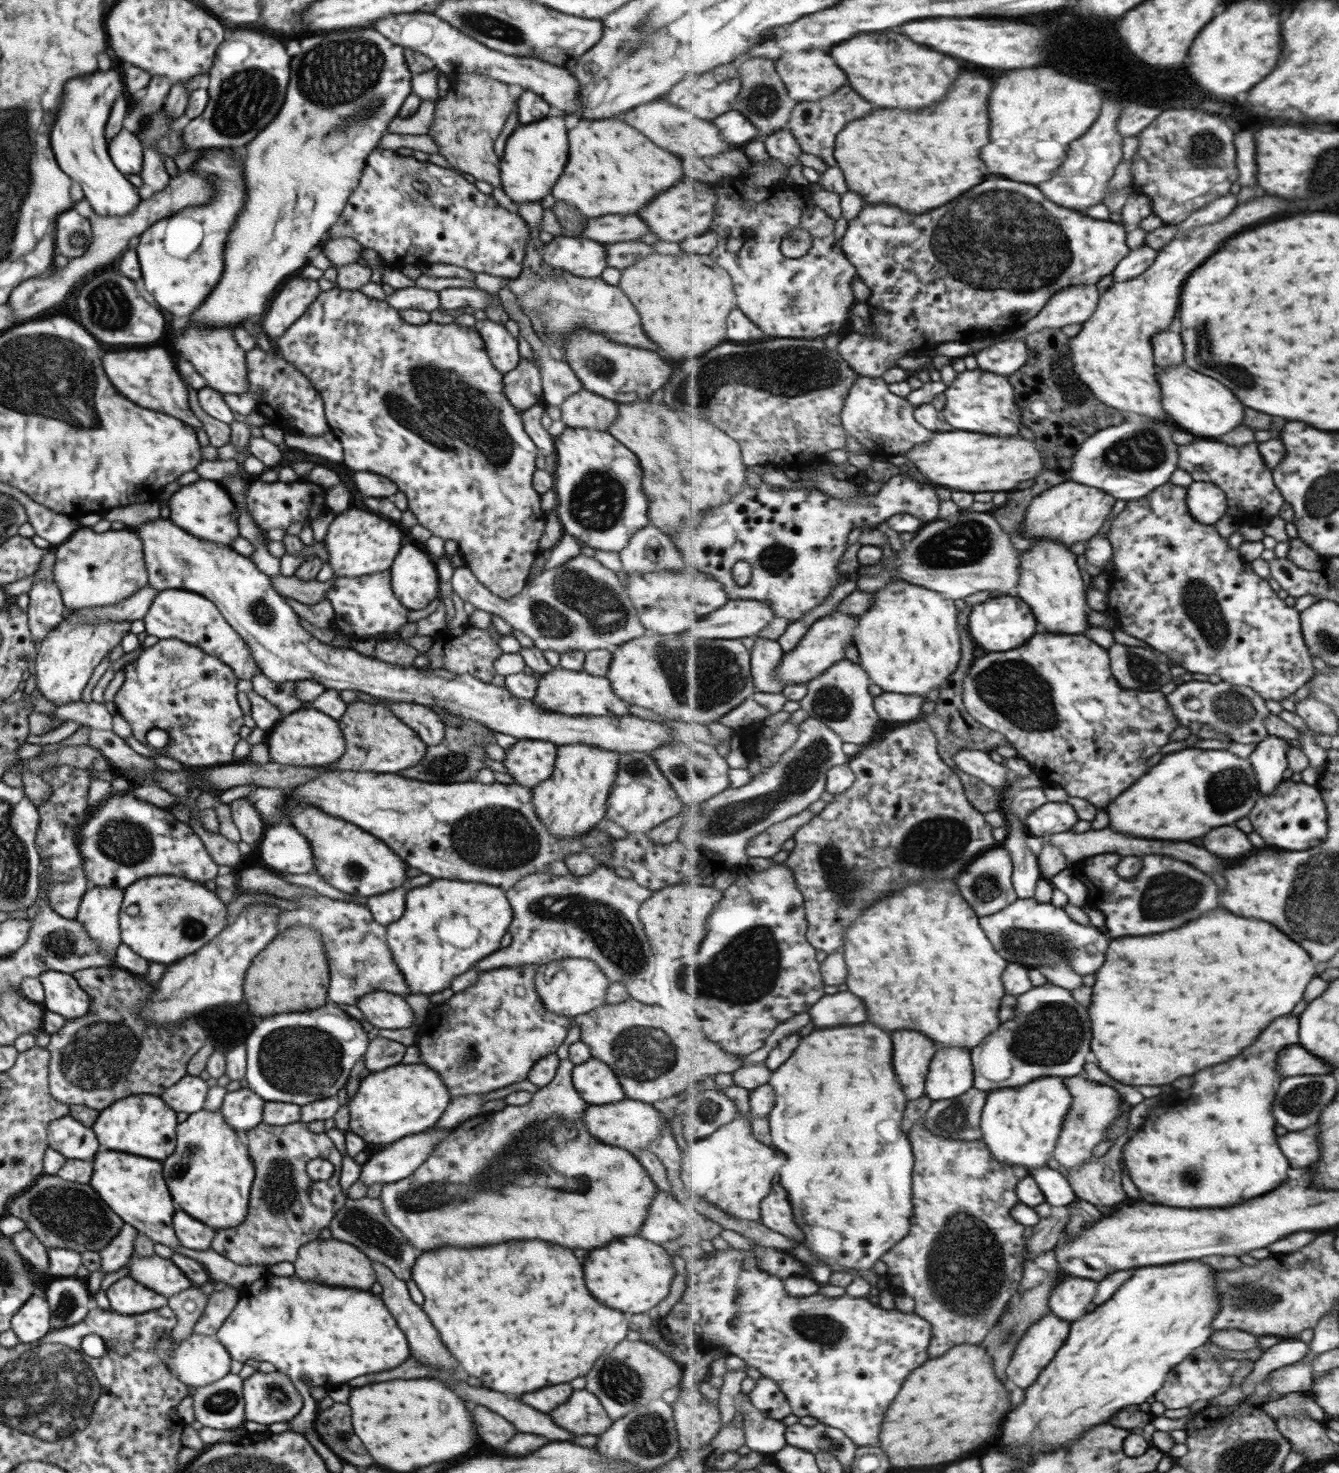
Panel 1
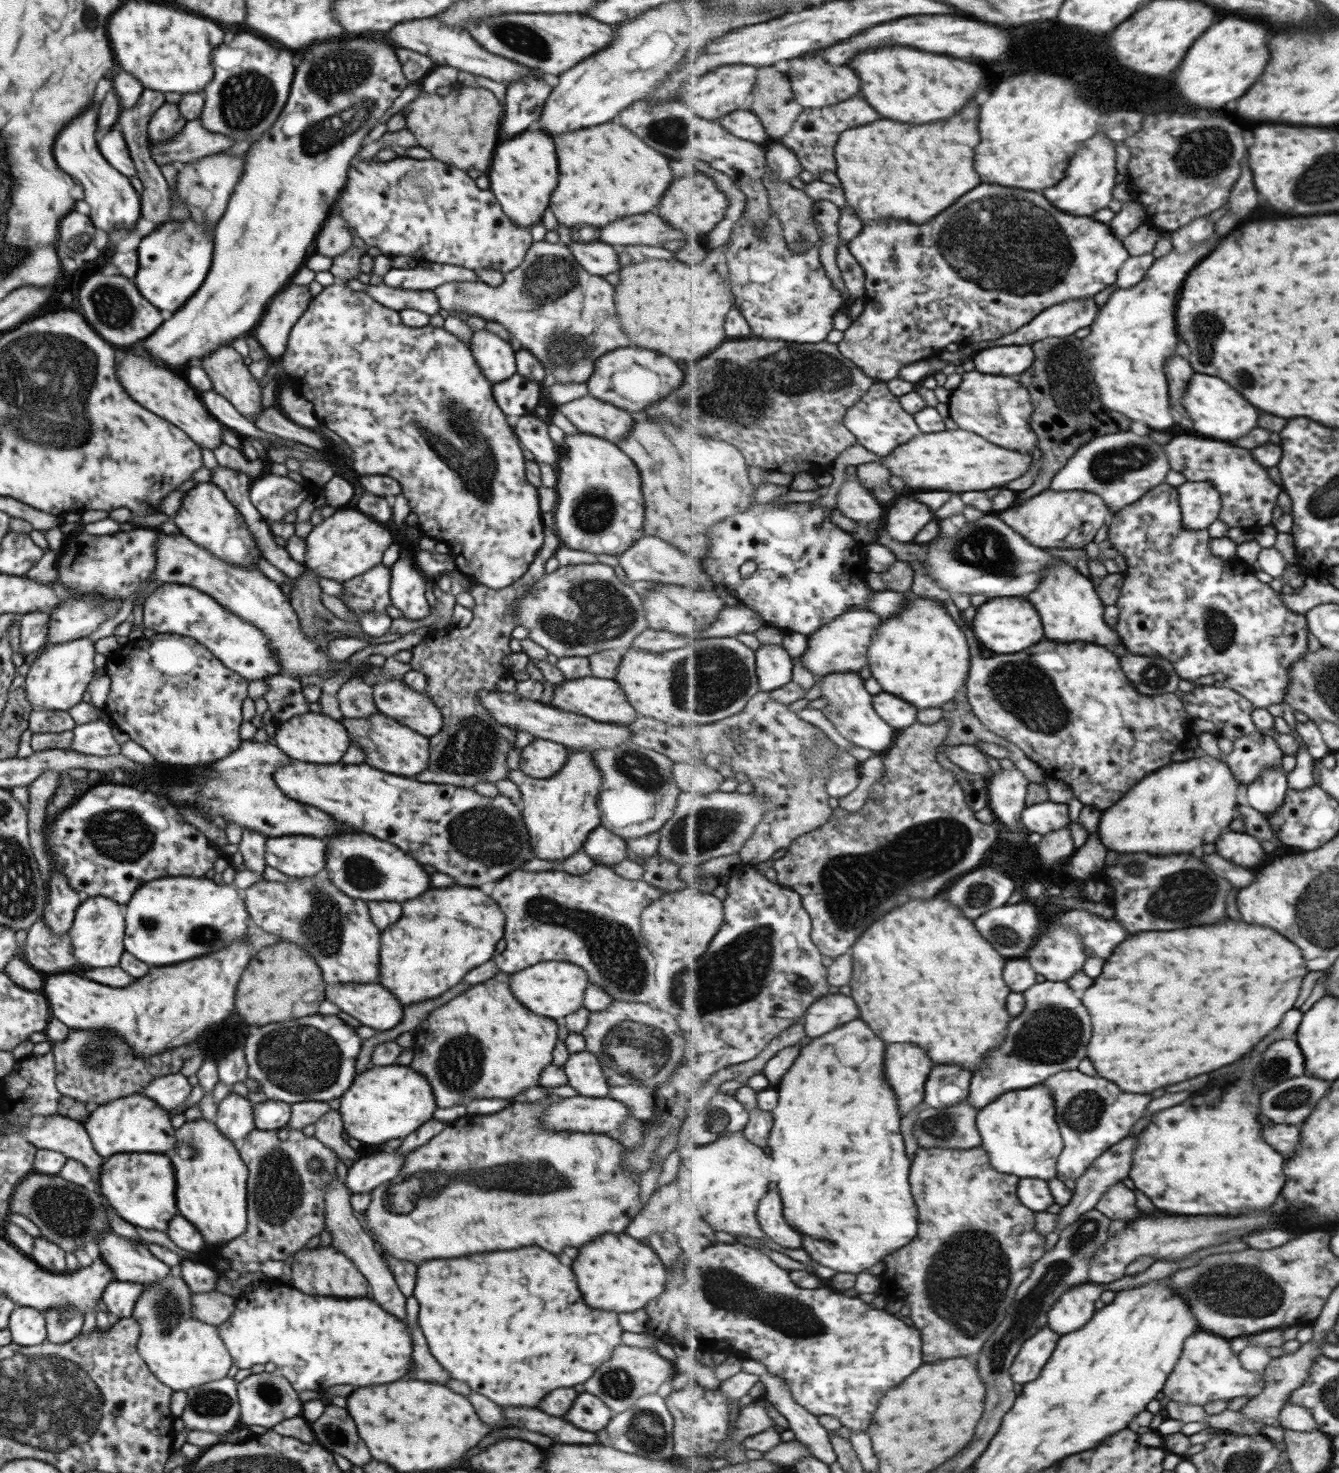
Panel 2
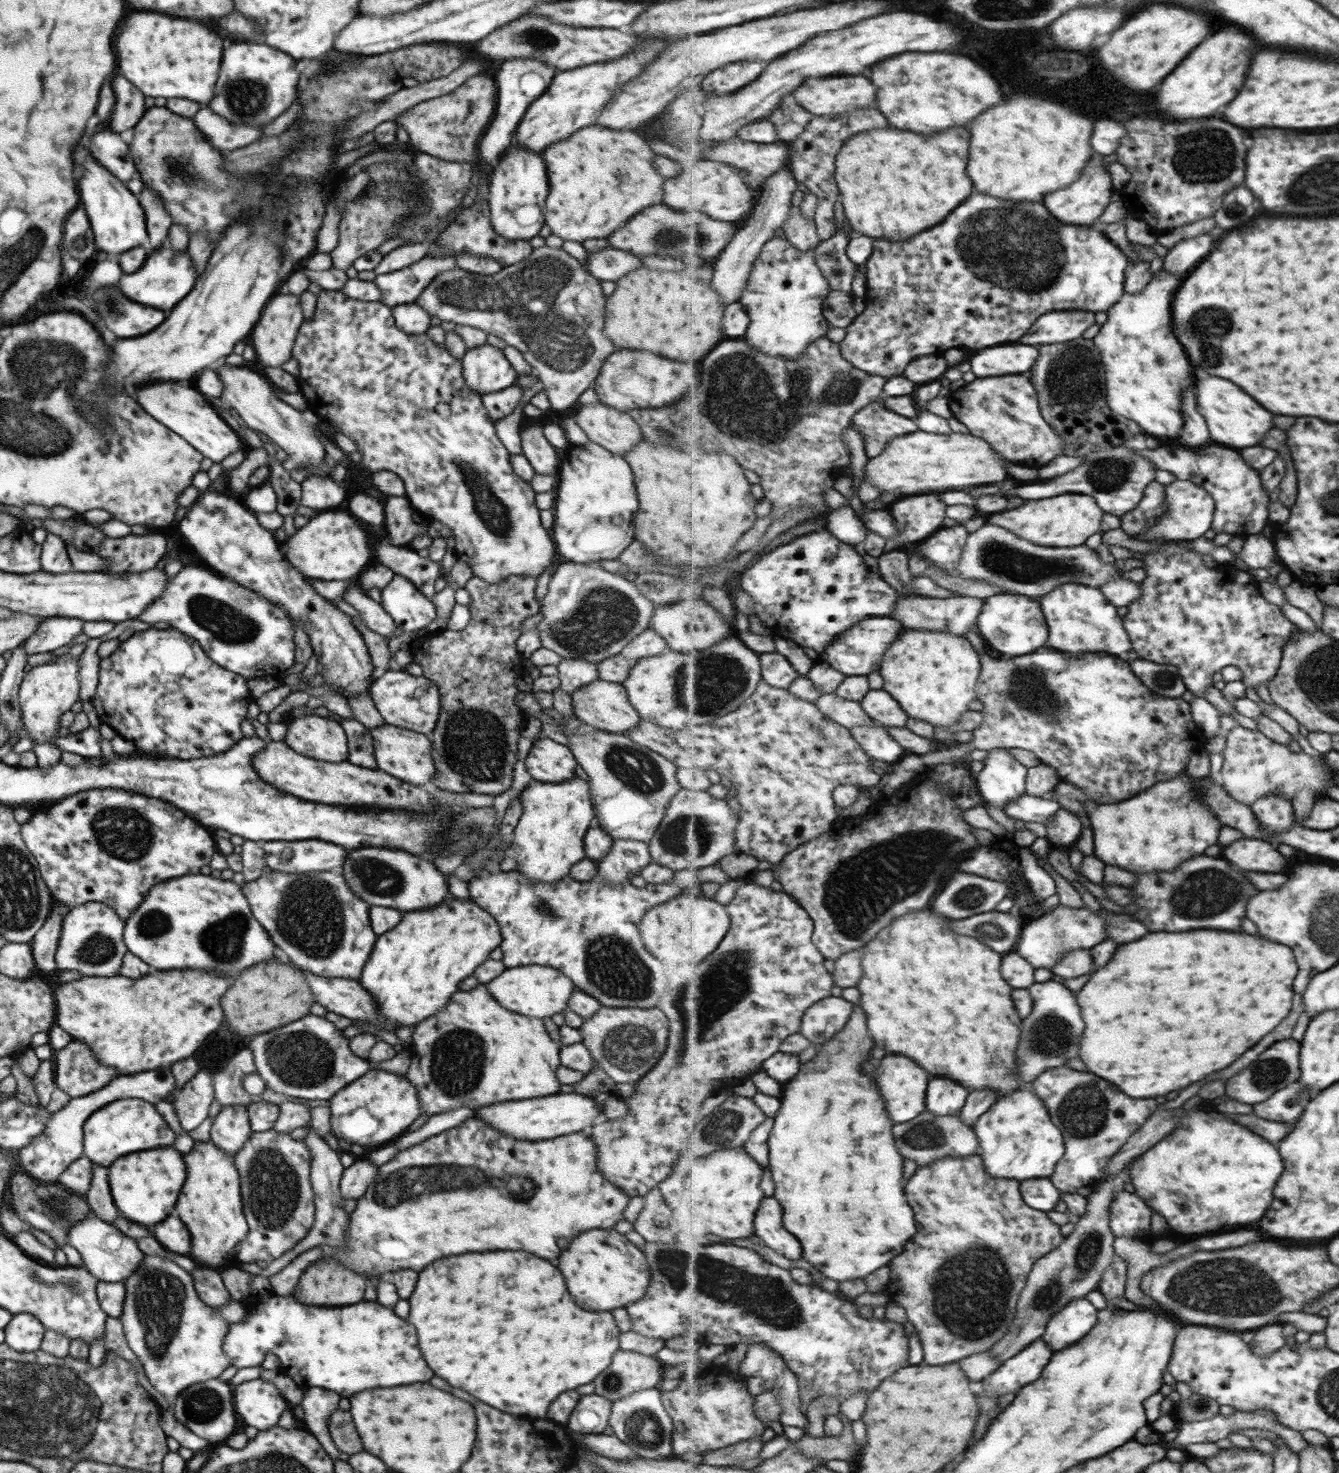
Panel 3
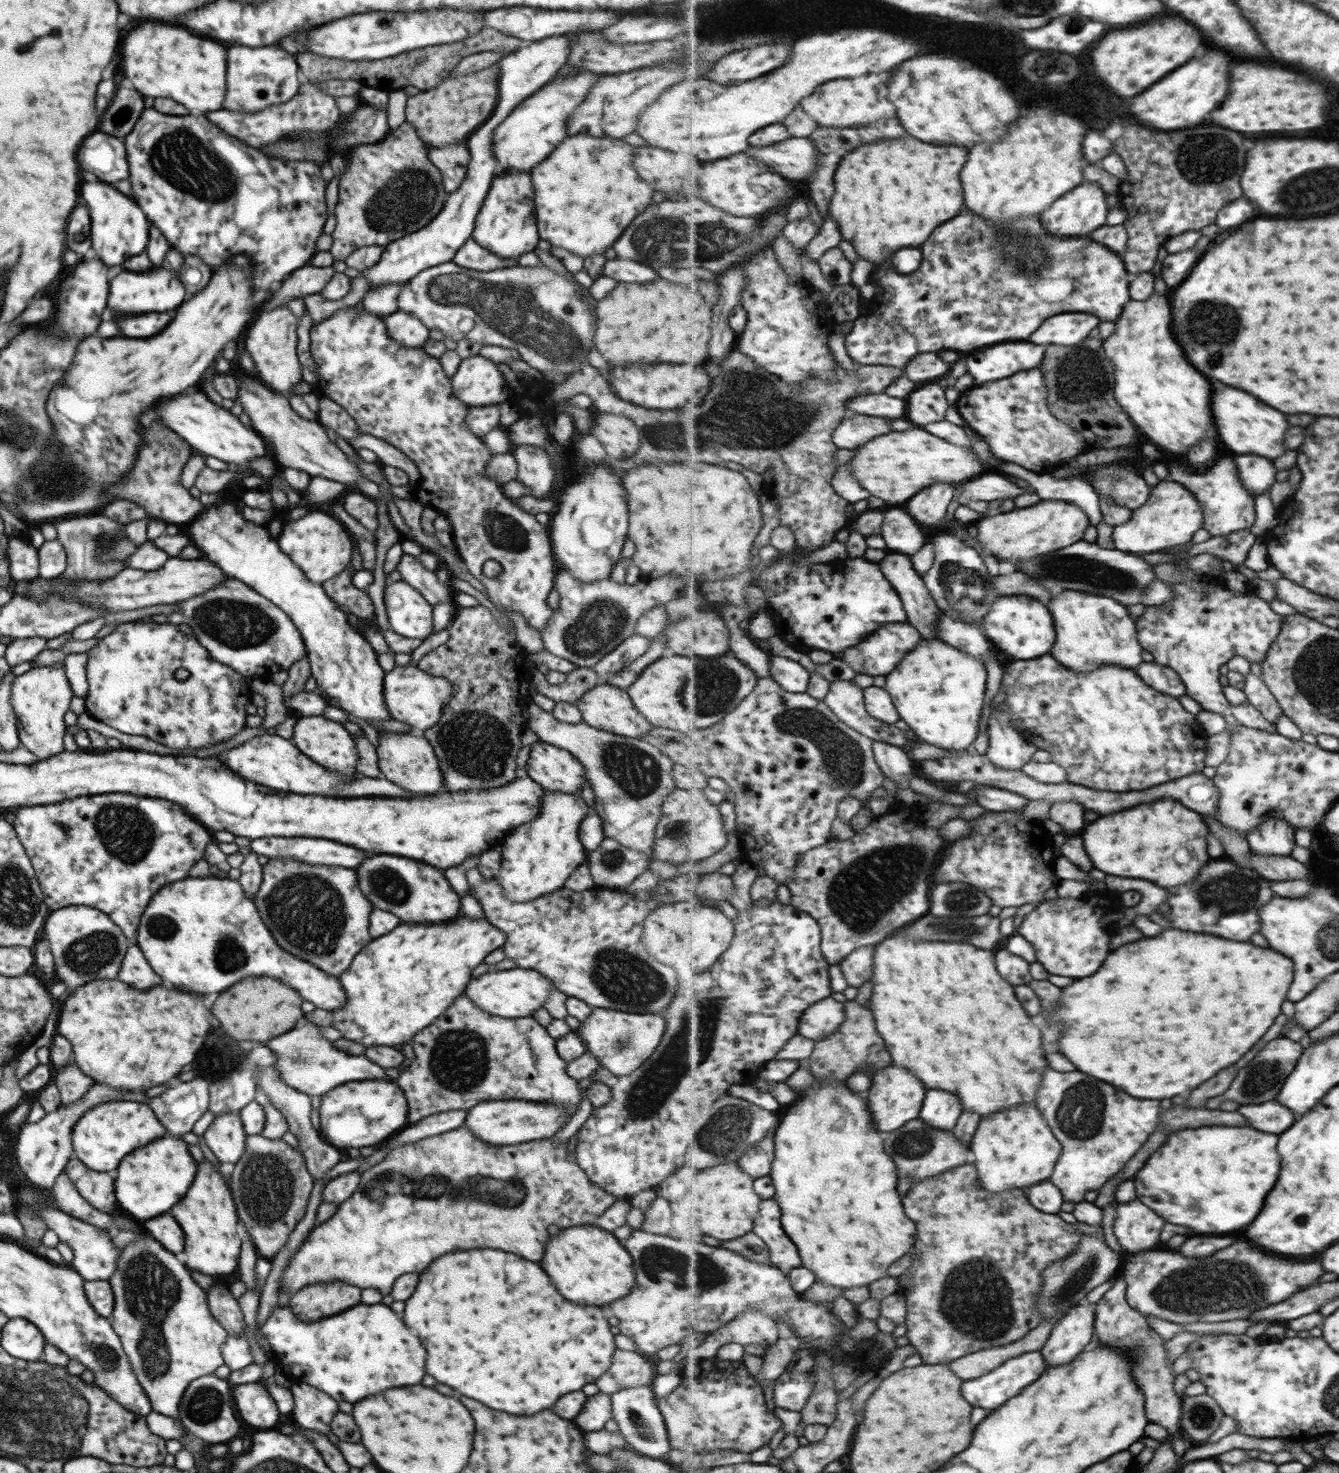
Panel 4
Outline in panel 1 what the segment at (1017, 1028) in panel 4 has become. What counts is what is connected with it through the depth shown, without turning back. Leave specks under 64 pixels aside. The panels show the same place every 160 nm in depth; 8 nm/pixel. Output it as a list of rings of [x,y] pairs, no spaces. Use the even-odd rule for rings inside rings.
[[[927,880],[927,884],[911,884],[911,888],[903,888],[903,892],[895,892],[895,896],[887,896],[887,900],[879,900],[879,904],[867,908],[867,912],[863,912],[863,916],[859,916],[859,920],[854,922],[855,924],[851,924],[851,932],[847,931],[845,934],[845,944],[842,949],[849,966],[847,986],[851,992],[855,992],[865,1000],[873,1024],[879,1024],[881,1028],[889,1028],[889,1030],[921,1030],[927,1036],[931,1036],[931,1040],[935,1040],[939,1046],[959,1046],[959,1048],[975,1048],[981,1044],[985,1036],[989,1036],[999,1028],[1002,1022],[999,1020],[999,1006],[1005,996],[1005,986],[1001,982],[1001,976],[1009,962],[997,954],[997,950],[989,940],[990,937],[983,932],[984,929],[979,924],[981,917],[963,900],[961,890],[953,880]]]

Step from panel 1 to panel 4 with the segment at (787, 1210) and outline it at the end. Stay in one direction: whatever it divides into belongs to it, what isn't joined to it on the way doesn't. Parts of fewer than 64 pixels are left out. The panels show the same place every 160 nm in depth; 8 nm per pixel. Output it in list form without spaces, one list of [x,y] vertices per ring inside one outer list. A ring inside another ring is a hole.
[[[763,1200],[759,1220],[755,1220],[755,1234],[766,1243],[771,1265],[787,1272],[803,1264],[797,1246],[781,1226],[781,1206],[775,1200]]]

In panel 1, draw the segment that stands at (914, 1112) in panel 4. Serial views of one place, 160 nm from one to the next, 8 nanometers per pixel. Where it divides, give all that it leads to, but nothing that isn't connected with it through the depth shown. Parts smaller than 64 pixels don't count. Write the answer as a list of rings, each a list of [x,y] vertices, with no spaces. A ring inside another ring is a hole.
[[[895,1032],[895,1072],[899,1072],[899,1082],[907,1092],[909,1100],[926,1096],[926,1078],[930,1074],[930,1064],[937,1052],[937,1044],[929,1040],[923,1032]]]

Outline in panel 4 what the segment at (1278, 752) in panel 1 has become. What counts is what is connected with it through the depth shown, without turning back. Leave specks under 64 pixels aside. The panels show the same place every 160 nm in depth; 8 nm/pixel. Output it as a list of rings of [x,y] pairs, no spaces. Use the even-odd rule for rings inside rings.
[[[1271,817],[1247,834],[1253,850],[1265,856],[1289,856],[1295,848],[1296,828],[1281,817]]]

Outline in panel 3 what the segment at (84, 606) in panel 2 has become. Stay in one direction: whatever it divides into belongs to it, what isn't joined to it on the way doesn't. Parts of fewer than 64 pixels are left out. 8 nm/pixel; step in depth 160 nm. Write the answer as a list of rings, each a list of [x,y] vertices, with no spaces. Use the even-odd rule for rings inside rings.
[[[42,617],[31,636],[23,641],[25,656],[43,653],[69,644],[74,636],[82,633],[84,621],[67,617]]]

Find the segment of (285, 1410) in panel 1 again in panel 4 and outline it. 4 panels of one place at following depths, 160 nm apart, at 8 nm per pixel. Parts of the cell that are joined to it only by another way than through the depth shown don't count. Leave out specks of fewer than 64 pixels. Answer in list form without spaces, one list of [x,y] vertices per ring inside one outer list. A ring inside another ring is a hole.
[[[261,1382],[234,1385],[230,1391],[233,1408],[244,1426],[272,1428],[279,1420],[273,1397]]]

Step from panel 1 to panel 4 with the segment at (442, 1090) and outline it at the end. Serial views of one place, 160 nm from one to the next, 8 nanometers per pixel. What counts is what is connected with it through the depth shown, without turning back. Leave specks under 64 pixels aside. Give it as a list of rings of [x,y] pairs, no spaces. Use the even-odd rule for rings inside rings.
[[[361,1080],[335,1086],[320,1097],[319,1134],[323,1140],[339,1148],[371,1147],[391,1134],[400,1132],[407,1122],[407,1102],[403,1092],[389,1080]]]

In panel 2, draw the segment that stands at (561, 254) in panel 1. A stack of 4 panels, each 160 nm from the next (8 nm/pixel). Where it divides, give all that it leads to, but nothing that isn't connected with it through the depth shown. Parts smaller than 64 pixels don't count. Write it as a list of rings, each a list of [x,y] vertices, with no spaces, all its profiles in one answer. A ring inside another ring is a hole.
[[[571,241],[566,248],[571,252],[577,264],[589,274],[602,277],[607,272],[619,270],[615,250],[603,242],[577,244],[577,242]]]

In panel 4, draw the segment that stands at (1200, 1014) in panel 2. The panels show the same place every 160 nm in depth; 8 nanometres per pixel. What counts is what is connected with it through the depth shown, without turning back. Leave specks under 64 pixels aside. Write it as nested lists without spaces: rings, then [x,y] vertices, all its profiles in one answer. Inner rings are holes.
[[[1167,930],[1159,936],[1153,938],[1143,938],[1139,942],[1131,942],[1125,944],[1121,948],[1117,948],[1115,952],[1111,952],[1111,956],[1107,958],[1107,964],[1103,964],[1103,968],[1095,974],[1095,976],[1086,976],[1081,979],[1075,979],[1077,982],[1066,986],[1063,990],[1063,1002],[1061,1002],[1061,1012],[1057,1014],[1059,1022],[1067,1024],[1067,1030],[1063,1034],[1063,1038],[1059,1040],[1061,1052],[1081,1070],[1087,1072],[1099,1080],[1105,1080],[1121,1090],[1125,1090],[1131,1096],[1139,1096],[1139,1098],[1175,1098],[1187,1090],[1193,1090],[1197,1086],[1201,1086],[1203,1082],[1207,1082],[1209,1078],[1215,1076],[1215,1072],[1225,1070],[1229,1066],[1233,1066],[1235,1062],[1239,1062],[1267,1032],[1269,1028],[1275,1024],[1277,1016],[1281,1016],[1281,1008],[1287,1000],[1287,992],[1289,986],[1293,982],[1293,960],[1271,950],[1271,948],[1261,948],[1255,946],[1251,942],[1235,942],[1235,940],[1225,940],[1219,936],[1211,936],[1211,934],[1199,934],[1199,932],[1181,932],[1181,930]]]

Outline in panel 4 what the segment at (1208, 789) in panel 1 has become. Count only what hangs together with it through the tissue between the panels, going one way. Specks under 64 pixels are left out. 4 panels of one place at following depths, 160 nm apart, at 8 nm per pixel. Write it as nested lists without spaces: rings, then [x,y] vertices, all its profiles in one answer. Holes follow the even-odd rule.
[[[1155,800],[1095,820],[1085,832],[1085,848],[1095,868],[1127,878],[1143,878],[1163,888],[1197,879],[1213,858],[1207,854],[1210,828],[1204,815],[1189,810],[1177,800]]]

